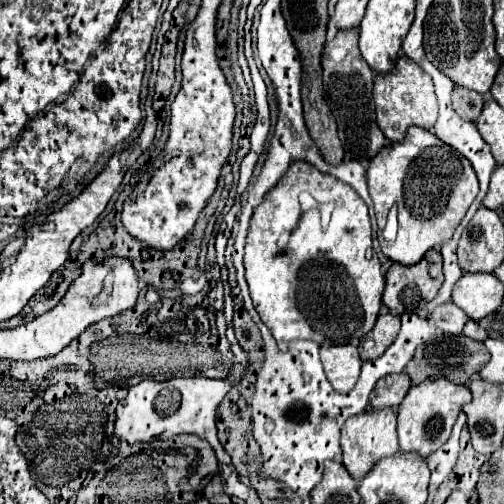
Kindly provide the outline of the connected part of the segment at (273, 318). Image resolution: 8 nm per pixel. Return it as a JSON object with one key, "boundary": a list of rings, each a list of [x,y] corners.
{"boundary":[[[302,160],[290,164],[284,180],[256,208],[246,236],[244,268],[254,308],[270,328],[280,350],[286,350],[286,342],[294,338],[314,340],[320,346],[358,346],[360,338],[372,330],[382,306],[384,276],[372,248],[372,228],[364,200],[352,186]]]}

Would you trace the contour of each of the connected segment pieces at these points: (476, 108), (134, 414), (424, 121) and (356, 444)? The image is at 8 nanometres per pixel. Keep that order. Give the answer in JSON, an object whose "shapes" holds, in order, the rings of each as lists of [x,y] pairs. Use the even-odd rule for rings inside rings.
{"shapes":[[[[456,86],[454,92],[452,92],[452,106],[454,106],[454,110],[456,110],[456,114],[460,118],[474,122],[480,116],[480,112],[482,112],[484,98],[478,92],[474,92],[474,90]]],[[[194,376],[190,378],[170,378],[166,382],[156,380],[142,380],[140,384],[132,386],[128,390],[128,396],[118,404],[116,408],[116,432],[114,436],[126,440],[126,442],[150,442],[154,438],[172,438],[178,434],[196,434],[200,438],[206,438],[212,448],[216,450],[220,474],[228,478],[234,474],[234,468],[230,466],[230,456],[222,448],[216,436],[216,408],[226,396],[228,388],[232,388],[238,382],[238,378],[228,378],[228,382],[212,380],[206,376]]],[[[400,56],[396,60],[396,66],[392,72],[374,76],[372,98],[376,106],[376,122],[390,142],[404,140],[408,126],[420,126],[430,130],[438,116],[438,104],[434,96],[432,78],[416,62],[408,60],[406,56]]],[[[392,408],[380,410],[364,410],[352,418],[348,418],[342,426],[340,446],[344,452],[344,466],[354,480],[360,480],[368,474],[368,470],[382,458],[398,452],[398,436],[396,436],[396,414]]]]}

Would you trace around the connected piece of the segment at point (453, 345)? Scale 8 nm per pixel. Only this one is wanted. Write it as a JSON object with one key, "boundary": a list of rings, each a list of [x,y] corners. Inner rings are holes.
{"boundary":[[[464,334],[460,336],[440,336],[420,348],[416,348],[414,358],[408,362],[406,372],[412,380],[412,384],[420,384],[422,380],[436,380],[436,378],[448,378],[456,384],[466,384],[466,380],[480,372],[484,364],[488,362],[488,350],[482,342],[470,340]]]}

